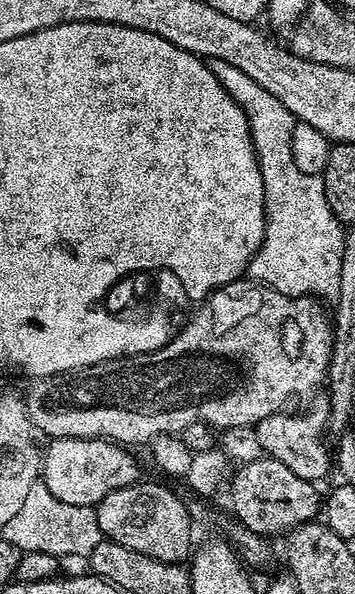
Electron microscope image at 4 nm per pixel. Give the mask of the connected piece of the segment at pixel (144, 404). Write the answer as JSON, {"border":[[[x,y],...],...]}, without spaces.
{"border":[[[241,277],[203,300],[164,347],[145,355],[111,359],[109,363],[67,375],[35,380],[26,394],[32,426],[52,439],[99,437],[133,445],[147,444],[159,435],[175,436],[192,423],[208,424],[213,429],[257,425],[264,418],[283,412],[295,395],[308,395],[325,386],[332,353],[333,320],[320,303],[323,302],[312,297],[283,295],[273,287]]]}

